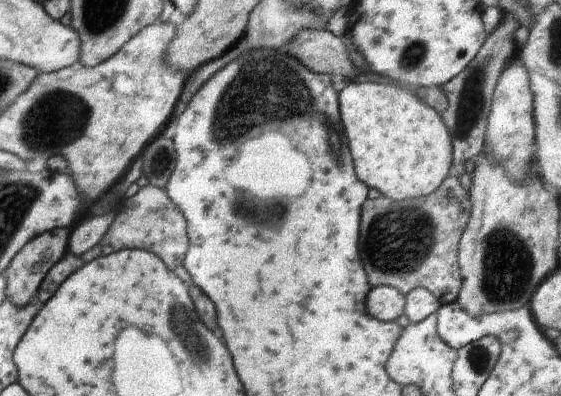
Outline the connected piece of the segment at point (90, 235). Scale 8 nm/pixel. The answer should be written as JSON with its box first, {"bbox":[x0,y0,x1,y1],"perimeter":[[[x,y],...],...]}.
{"bbox":[68,210,114,256],"perimeter":[[[107,210],[105,214],[99,216],[88,216],[85,222],[81,222],[77,227],[71,227],[70,238],[68,240],[68,251],[73,256],[82,256],[100,243],[103,234],[109,230],[113,222],[114,210]]]}

